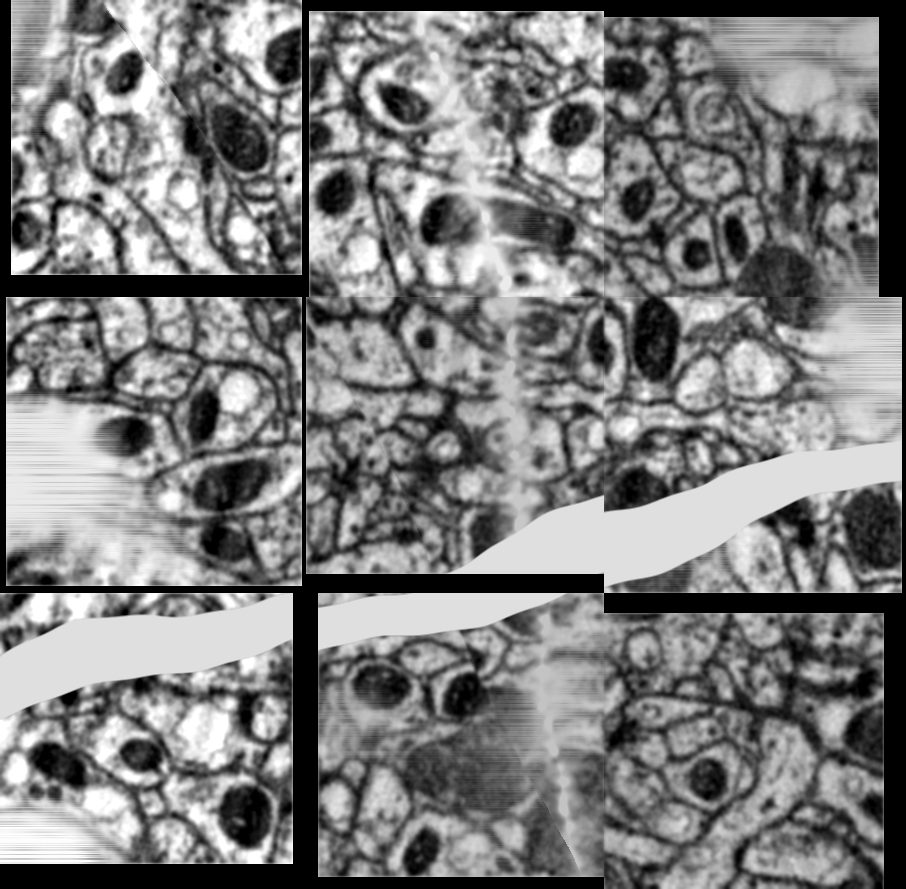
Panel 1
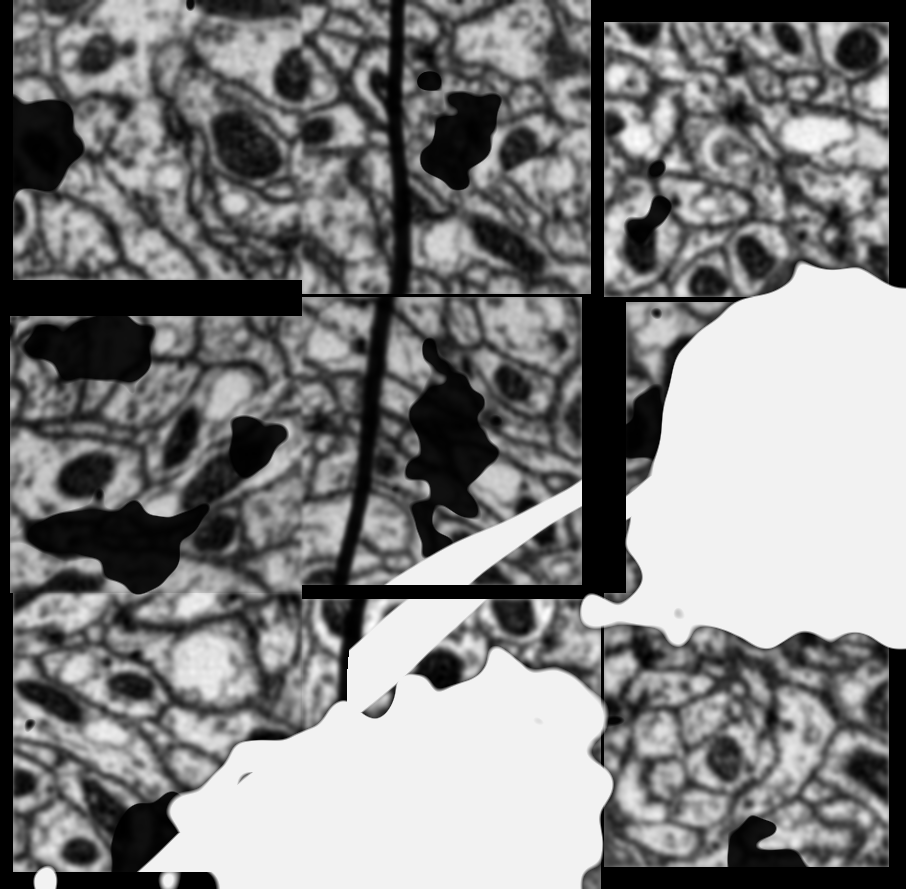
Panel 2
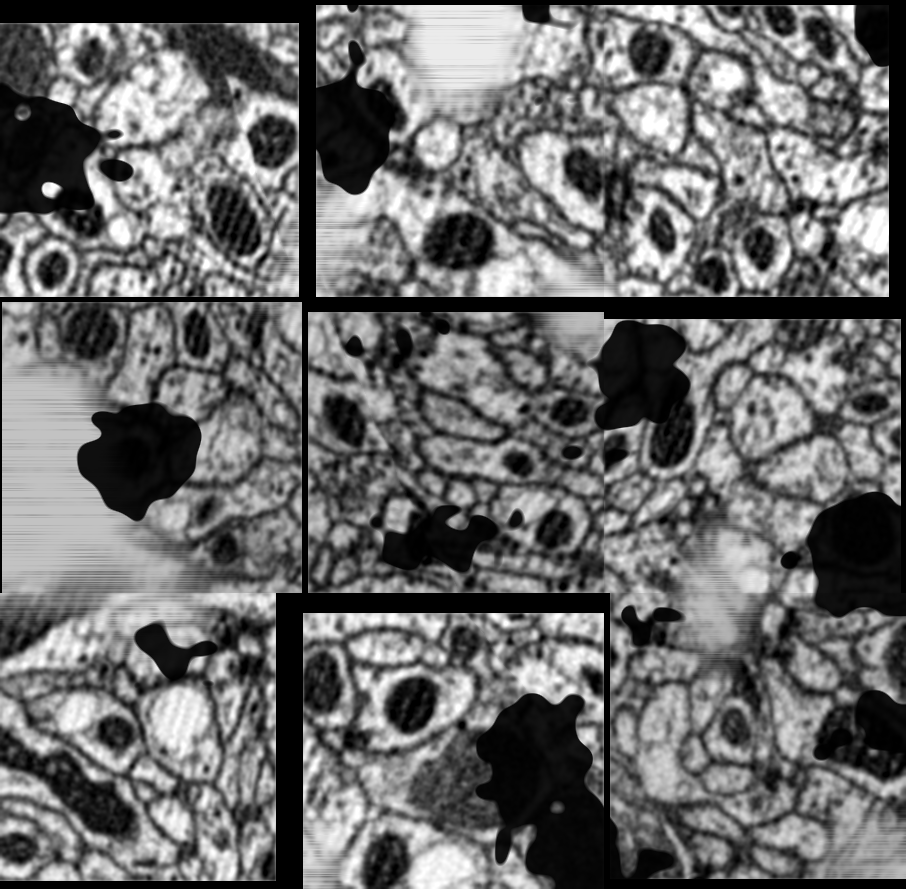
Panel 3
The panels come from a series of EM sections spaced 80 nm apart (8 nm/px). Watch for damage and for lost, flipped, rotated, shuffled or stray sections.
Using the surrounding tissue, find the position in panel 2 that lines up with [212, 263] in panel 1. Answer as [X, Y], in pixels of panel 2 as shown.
[206, 241]

